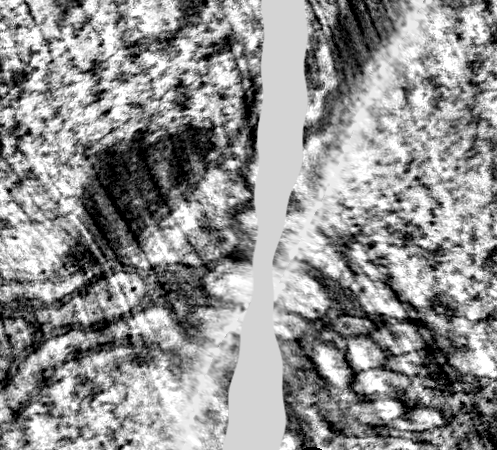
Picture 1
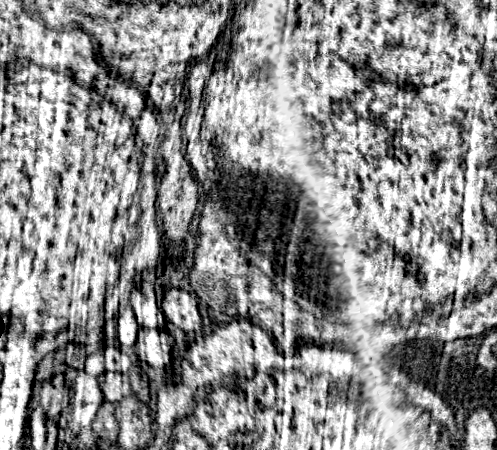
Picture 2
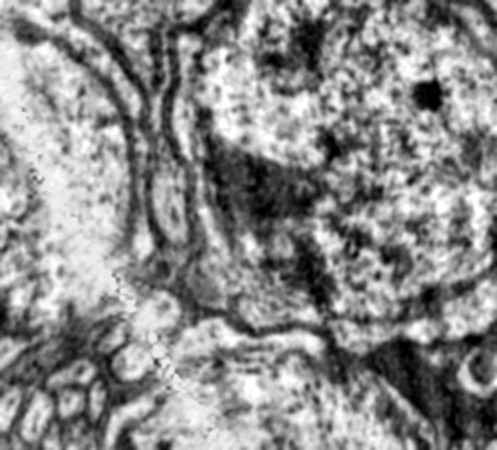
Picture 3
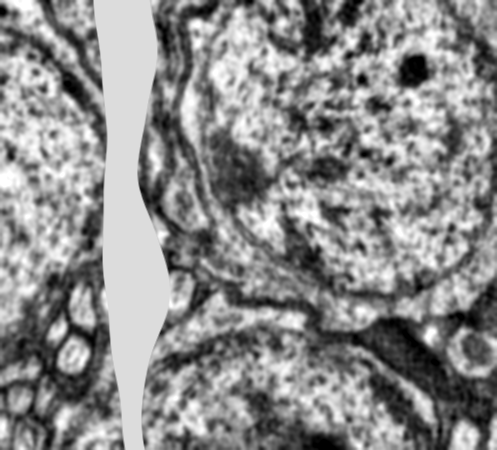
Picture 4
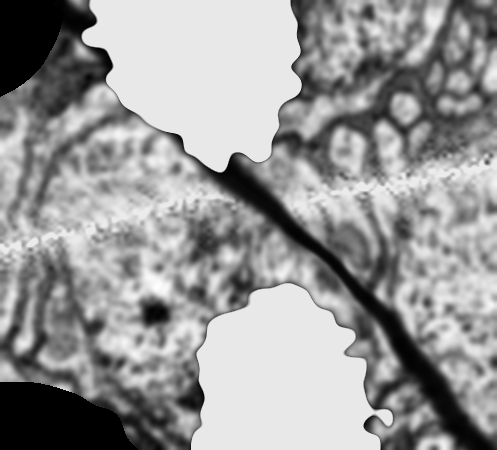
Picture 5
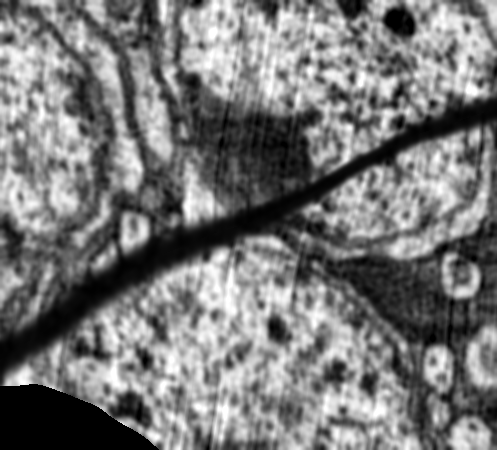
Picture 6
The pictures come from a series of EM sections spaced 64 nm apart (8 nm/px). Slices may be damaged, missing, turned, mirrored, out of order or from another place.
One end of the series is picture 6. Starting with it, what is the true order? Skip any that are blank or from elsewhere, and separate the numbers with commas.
6, 1, 2, 3, 4, 5

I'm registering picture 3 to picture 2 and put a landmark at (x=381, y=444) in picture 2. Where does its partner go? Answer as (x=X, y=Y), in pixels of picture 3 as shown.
(x=357, y=426)

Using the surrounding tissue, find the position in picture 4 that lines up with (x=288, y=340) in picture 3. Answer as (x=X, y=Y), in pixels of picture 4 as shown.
(x=286, y=314)

